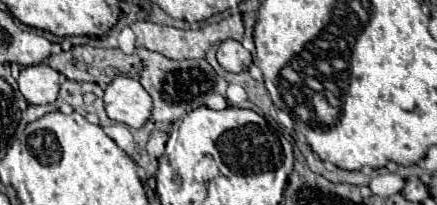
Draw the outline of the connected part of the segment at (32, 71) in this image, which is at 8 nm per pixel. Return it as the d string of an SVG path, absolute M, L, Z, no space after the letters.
M48 64L26 66L18 76L18 88L30 104L50 104L58 96L60 74Z

